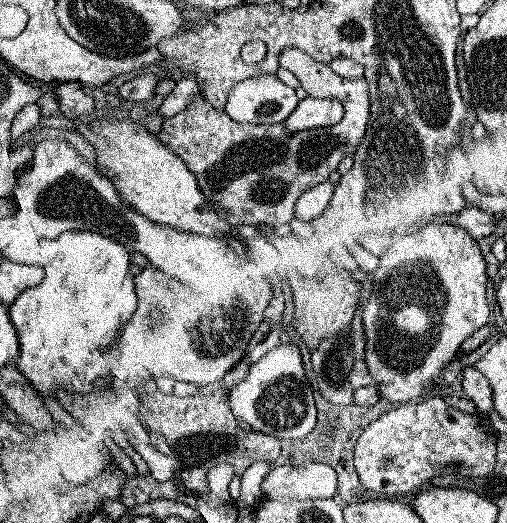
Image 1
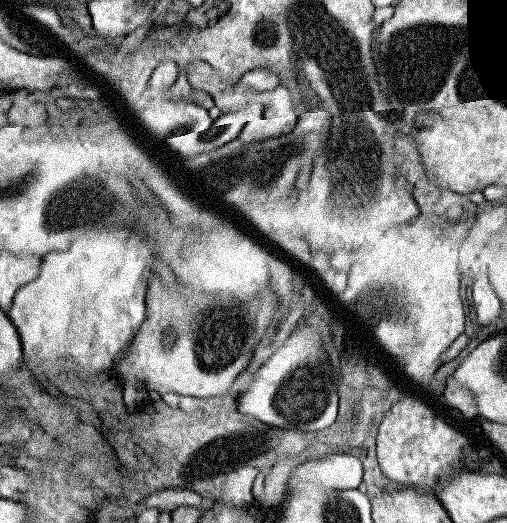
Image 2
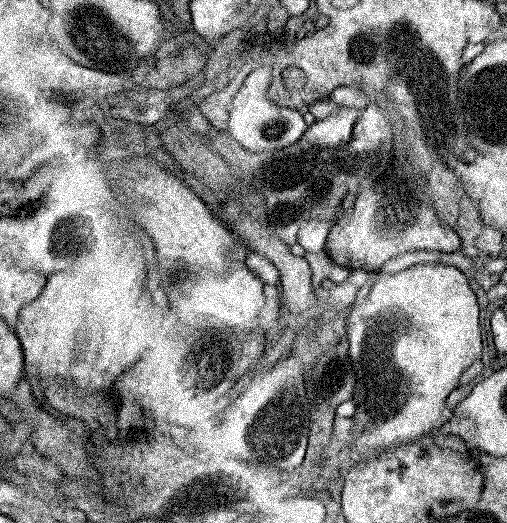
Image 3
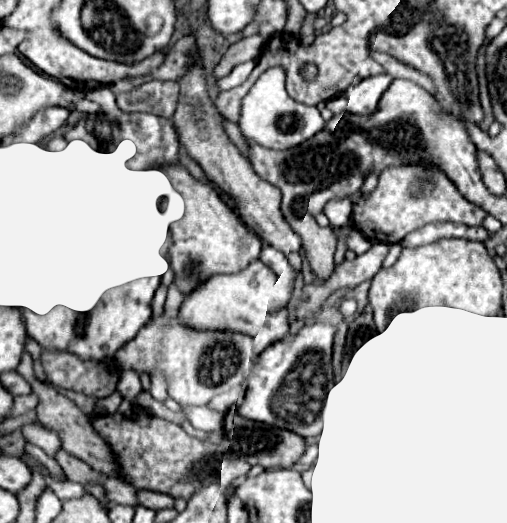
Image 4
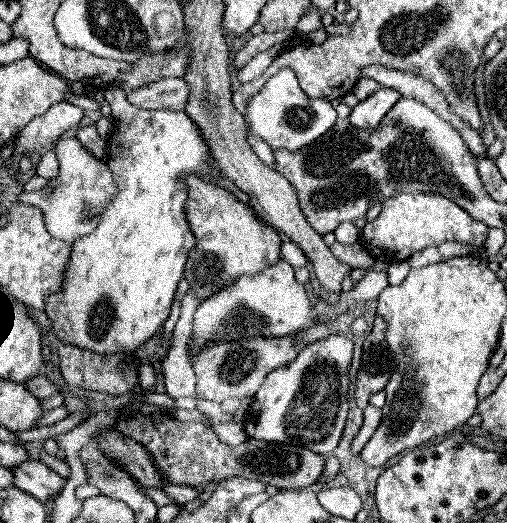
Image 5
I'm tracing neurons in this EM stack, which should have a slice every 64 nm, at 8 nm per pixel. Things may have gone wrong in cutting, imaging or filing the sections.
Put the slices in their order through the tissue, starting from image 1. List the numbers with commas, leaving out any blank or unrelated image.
1, 2, 3, 4, 5

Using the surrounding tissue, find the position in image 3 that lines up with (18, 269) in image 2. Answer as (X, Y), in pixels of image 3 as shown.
(24, 286)

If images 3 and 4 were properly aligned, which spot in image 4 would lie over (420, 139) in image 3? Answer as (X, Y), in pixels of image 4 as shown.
(446, 112)

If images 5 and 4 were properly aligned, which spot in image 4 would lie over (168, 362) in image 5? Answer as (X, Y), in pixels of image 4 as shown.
(149, 363)

